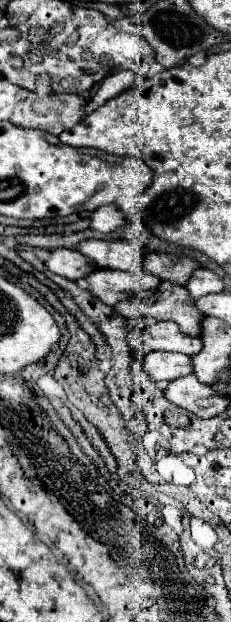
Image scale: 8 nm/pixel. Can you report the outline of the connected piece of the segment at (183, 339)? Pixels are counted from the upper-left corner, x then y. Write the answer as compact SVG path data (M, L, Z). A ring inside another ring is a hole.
M160 321L146 325L142 329L130 331L126 335L126 343L134 351L150 353L150 351L172 351L172 353L184 353L184 355L196 355L200 351L202 343L198 337L184 335L178 331L176 323L172 321Z

